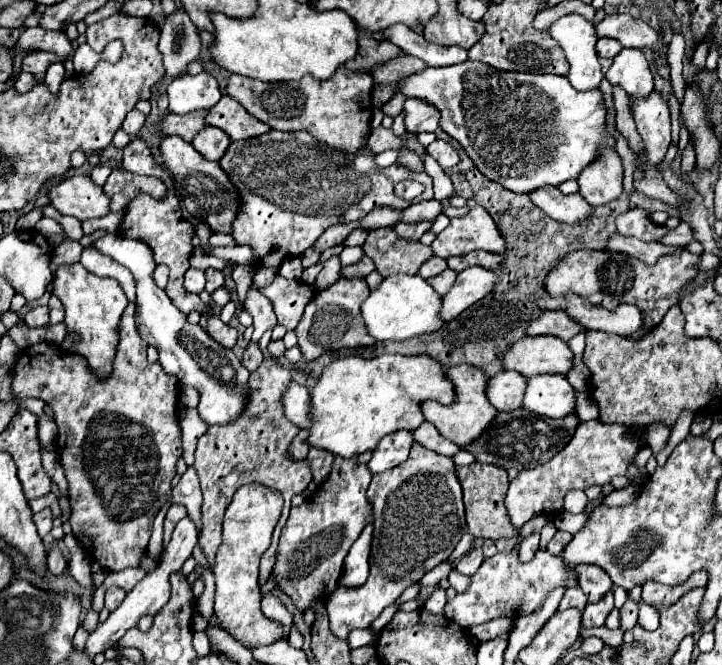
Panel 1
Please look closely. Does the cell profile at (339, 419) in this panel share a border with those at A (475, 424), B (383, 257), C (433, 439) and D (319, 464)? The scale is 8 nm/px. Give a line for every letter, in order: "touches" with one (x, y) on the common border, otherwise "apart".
A: touches (439, 400)
B: apart
C: touches (419, 424)
D: touches (323, 449)

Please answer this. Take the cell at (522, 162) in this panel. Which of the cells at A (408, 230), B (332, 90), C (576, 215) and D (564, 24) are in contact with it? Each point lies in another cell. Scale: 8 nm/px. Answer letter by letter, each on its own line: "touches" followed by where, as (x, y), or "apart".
A: apart
B: touches (371, 98)
C: touches (542, 186)
D: touches (577, 88)

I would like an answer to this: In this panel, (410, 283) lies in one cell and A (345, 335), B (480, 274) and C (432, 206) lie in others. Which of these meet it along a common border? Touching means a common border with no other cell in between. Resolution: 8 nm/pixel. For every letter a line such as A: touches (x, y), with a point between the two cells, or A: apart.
A: touches (363, 320)
B: touches (439, 310)
C: apart

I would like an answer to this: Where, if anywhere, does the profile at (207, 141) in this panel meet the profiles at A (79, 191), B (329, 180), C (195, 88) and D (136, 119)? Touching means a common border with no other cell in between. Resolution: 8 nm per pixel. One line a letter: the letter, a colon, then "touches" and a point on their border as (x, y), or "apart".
A: apart
B: touches (224, 151)
C: apart
D: apart

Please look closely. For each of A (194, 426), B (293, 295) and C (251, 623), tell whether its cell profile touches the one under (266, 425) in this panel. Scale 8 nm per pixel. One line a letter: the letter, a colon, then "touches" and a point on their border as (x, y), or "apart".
A: touches (196, 445)
B: apart
C: touches (274, 527)

